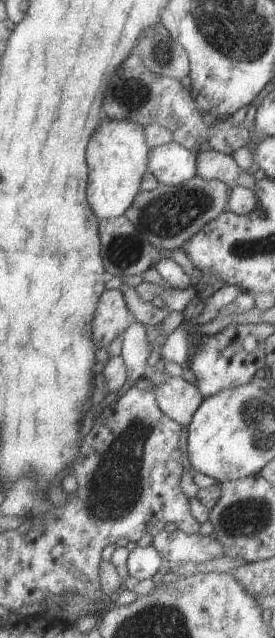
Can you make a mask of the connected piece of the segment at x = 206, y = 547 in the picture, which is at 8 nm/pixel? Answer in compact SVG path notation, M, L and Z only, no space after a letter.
M176 529L171 534L157 532L152 538L150 544L165 561L203 563L211 558L223 556L223 546L217 542L213 534L191 535Z

